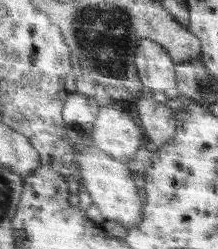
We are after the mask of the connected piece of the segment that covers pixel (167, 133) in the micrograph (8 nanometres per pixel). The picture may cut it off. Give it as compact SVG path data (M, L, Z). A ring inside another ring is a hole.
M142 98L138 101L137 109L148 141L160 147L175 137L178 114L166 103L153 98Z

